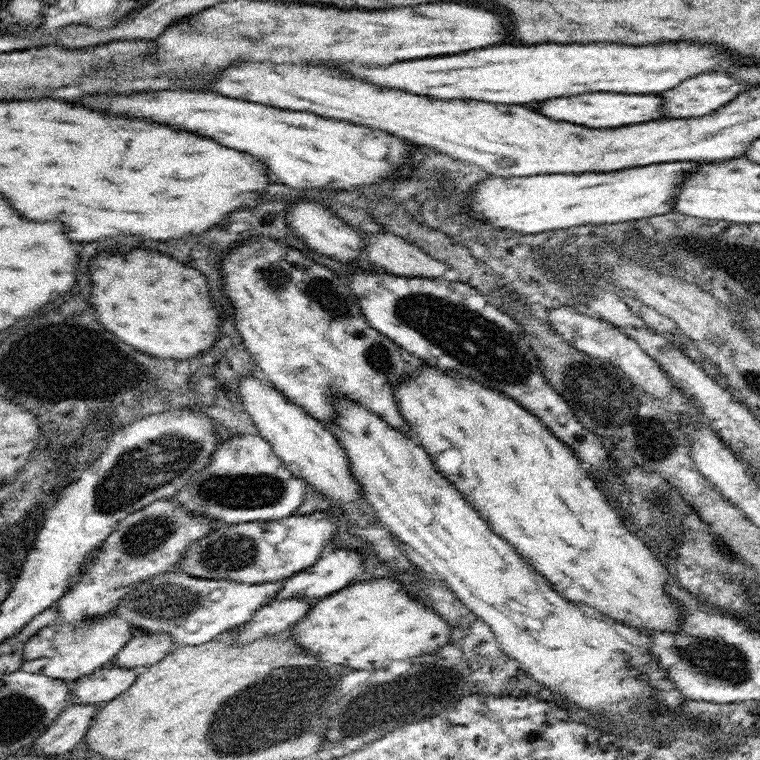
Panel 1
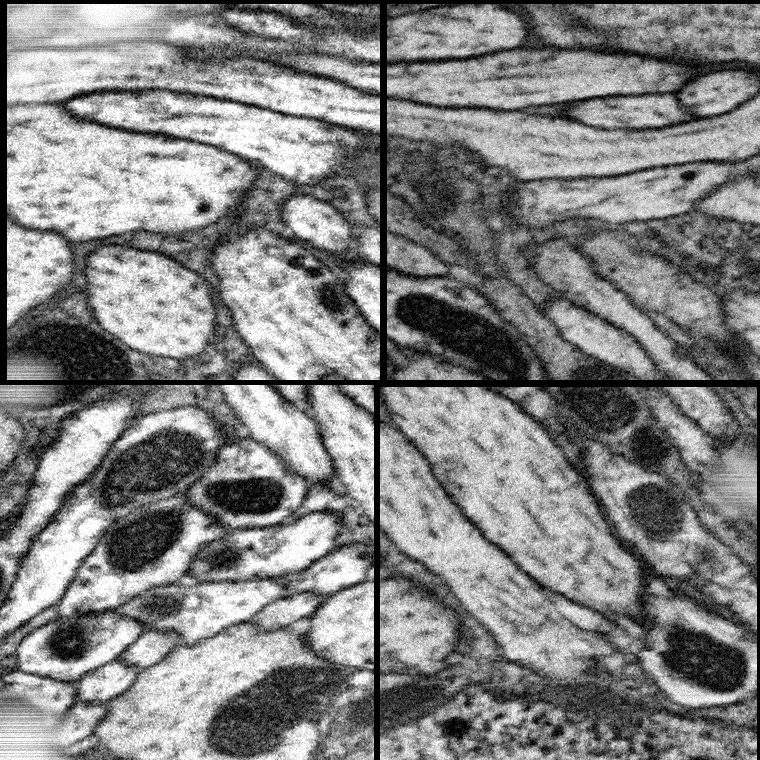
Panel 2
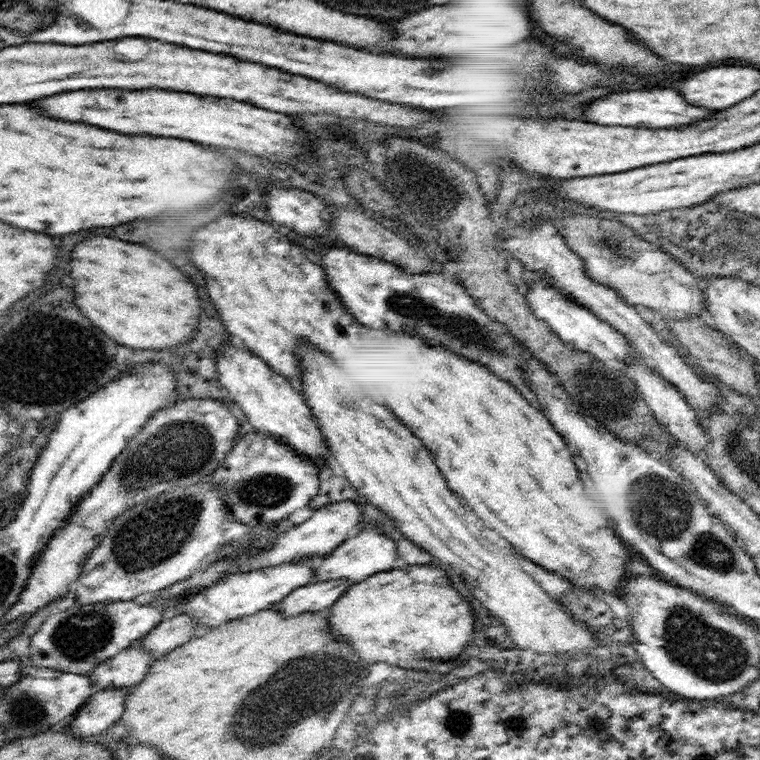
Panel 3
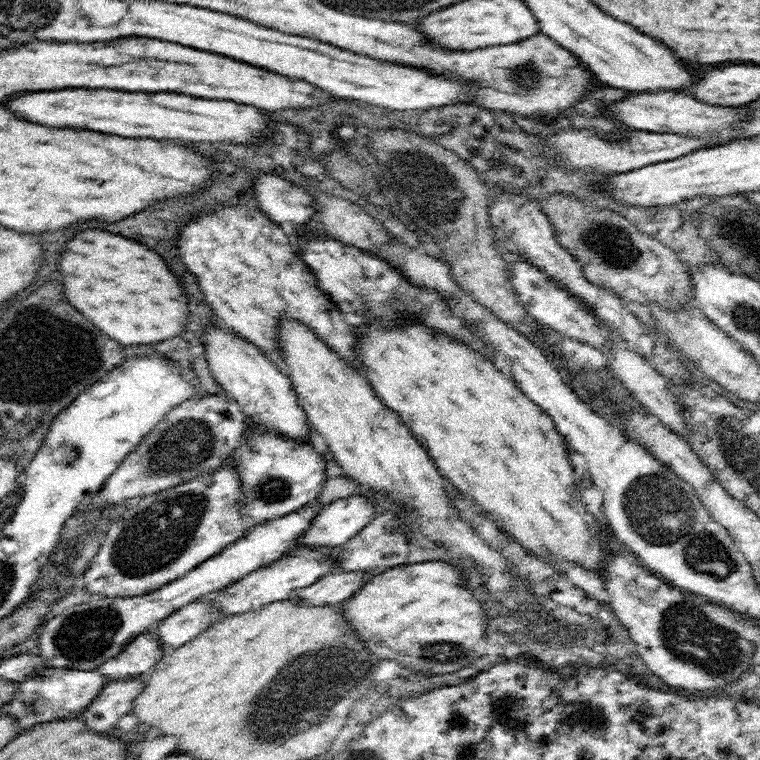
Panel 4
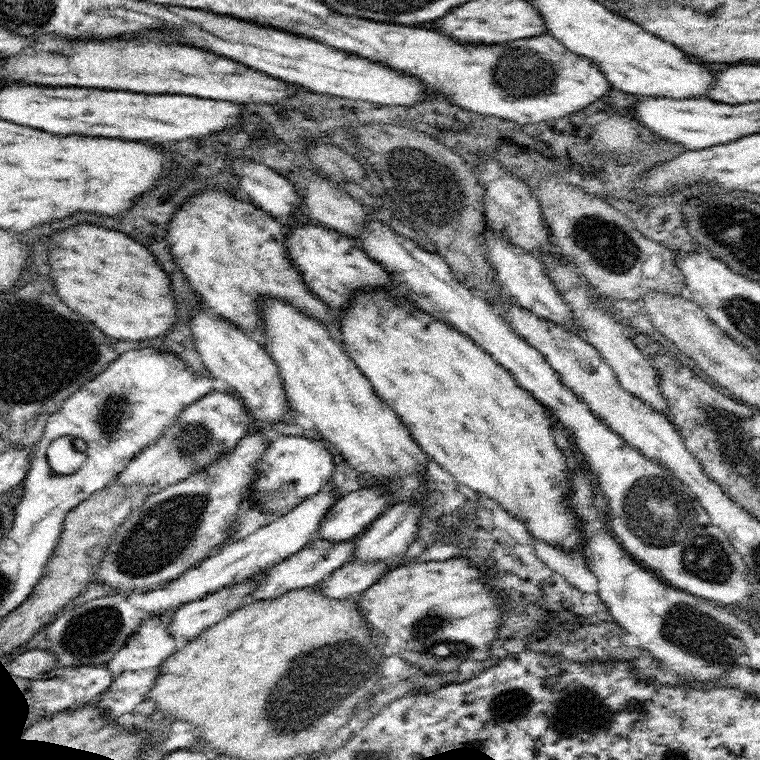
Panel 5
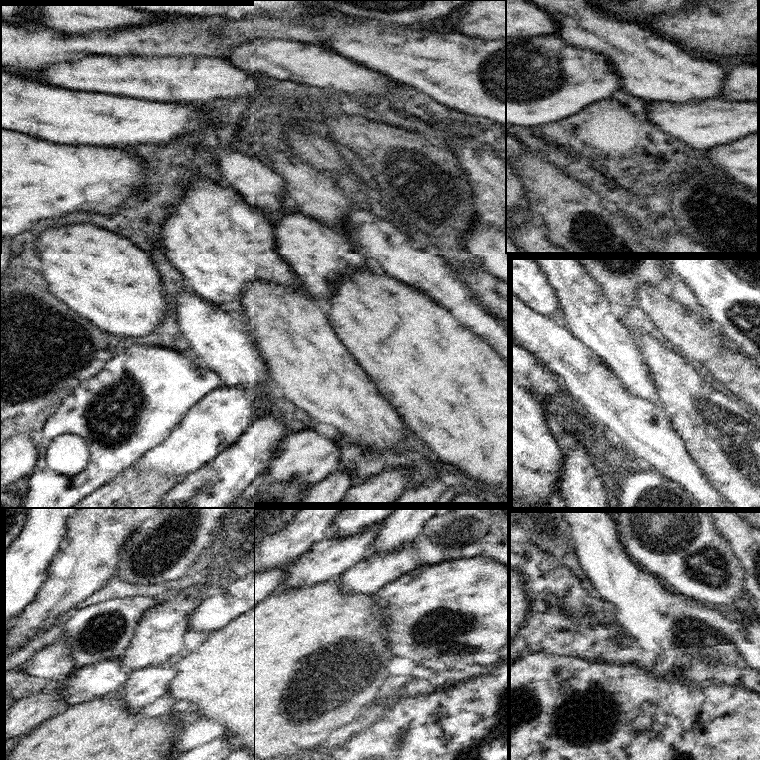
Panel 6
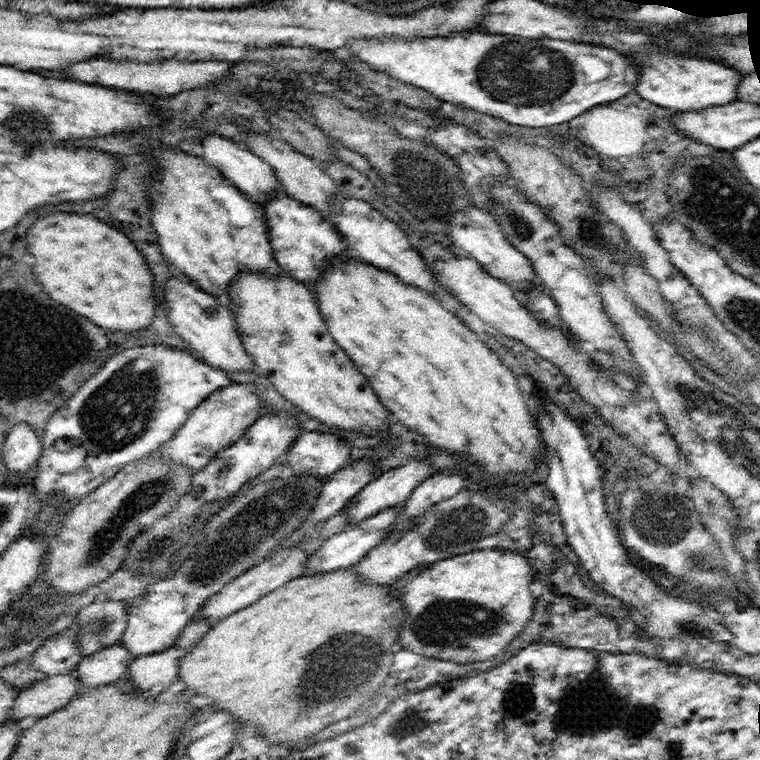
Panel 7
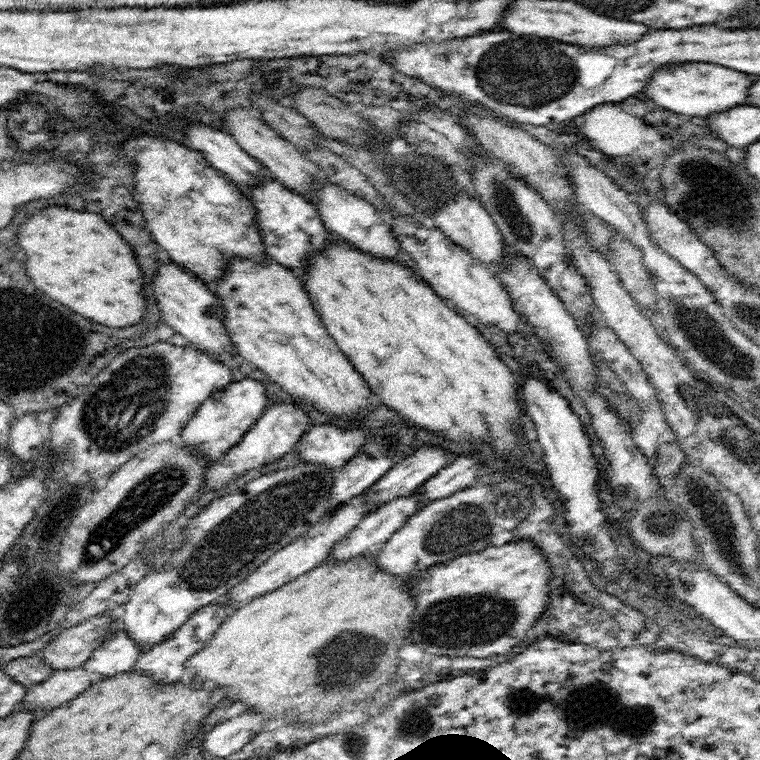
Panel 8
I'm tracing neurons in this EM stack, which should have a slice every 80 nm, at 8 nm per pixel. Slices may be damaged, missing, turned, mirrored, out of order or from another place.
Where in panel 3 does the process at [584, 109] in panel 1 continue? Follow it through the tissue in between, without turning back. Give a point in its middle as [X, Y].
[655, 109]

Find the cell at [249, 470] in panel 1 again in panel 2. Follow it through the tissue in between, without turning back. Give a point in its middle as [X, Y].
[248, 487]

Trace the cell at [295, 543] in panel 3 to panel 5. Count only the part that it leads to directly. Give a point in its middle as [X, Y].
[350, 515]

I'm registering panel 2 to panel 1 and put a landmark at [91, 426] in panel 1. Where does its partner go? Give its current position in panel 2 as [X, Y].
[84, 430]

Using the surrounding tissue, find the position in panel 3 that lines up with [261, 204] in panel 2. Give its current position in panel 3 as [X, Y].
[255, 200]

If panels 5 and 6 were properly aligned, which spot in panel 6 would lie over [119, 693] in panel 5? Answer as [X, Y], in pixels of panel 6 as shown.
[125, 695]

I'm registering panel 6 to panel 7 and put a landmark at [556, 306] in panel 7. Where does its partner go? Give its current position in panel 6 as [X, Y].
[562, 312]

